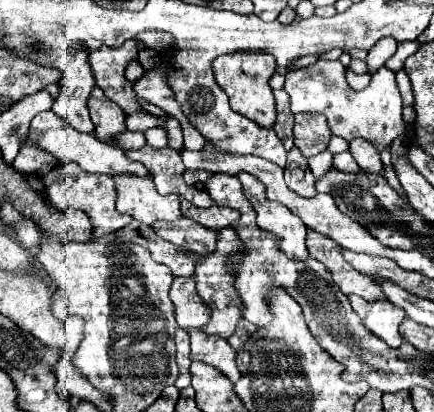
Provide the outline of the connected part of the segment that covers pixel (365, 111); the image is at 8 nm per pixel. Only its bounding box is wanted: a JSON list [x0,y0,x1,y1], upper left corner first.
[285,61,405,153]

